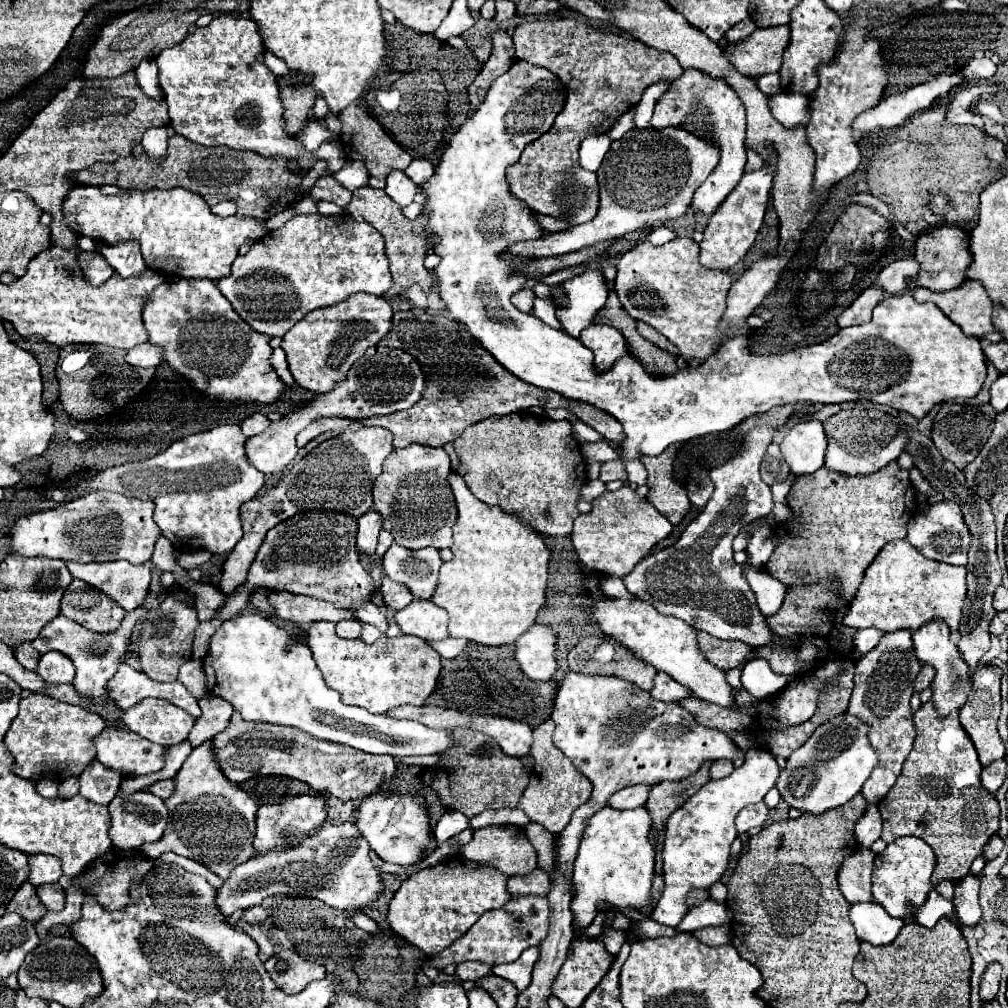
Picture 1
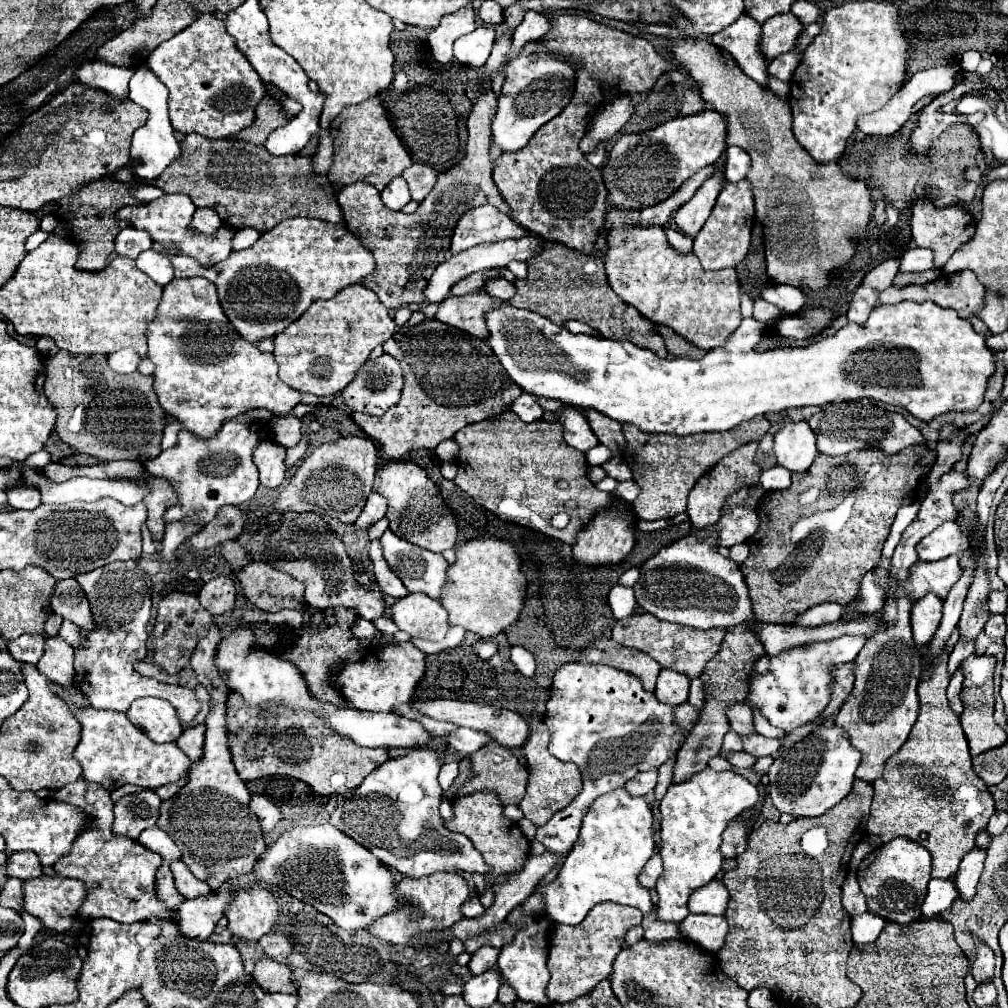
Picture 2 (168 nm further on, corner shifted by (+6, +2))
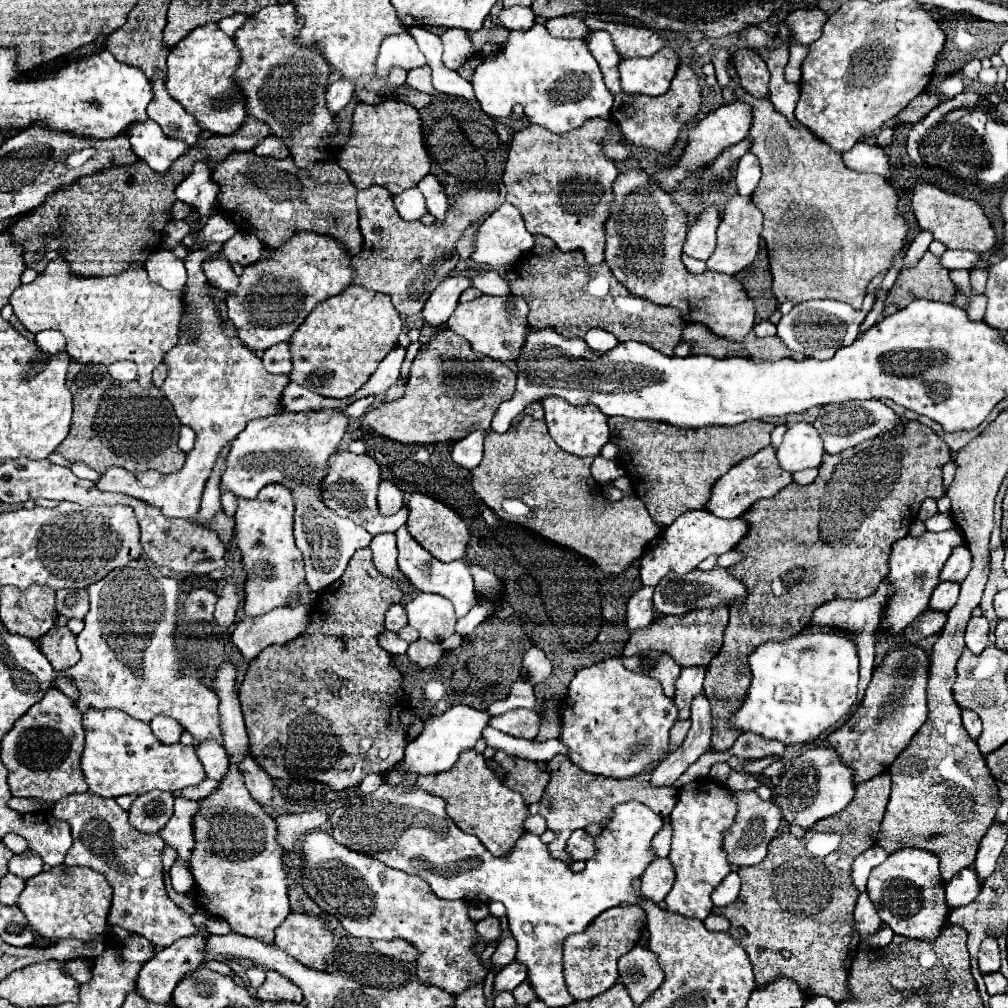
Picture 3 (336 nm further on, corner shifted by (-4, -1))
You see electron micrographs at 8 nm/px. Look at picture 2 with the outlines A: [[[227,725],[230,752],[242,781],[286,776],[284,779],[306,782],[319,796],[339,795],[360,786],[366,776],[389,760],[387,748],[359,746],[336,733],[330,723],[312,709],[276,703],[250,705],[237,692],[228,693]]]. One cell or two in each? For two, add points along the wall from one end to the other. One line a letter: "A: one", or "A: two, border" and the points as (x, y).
A: one

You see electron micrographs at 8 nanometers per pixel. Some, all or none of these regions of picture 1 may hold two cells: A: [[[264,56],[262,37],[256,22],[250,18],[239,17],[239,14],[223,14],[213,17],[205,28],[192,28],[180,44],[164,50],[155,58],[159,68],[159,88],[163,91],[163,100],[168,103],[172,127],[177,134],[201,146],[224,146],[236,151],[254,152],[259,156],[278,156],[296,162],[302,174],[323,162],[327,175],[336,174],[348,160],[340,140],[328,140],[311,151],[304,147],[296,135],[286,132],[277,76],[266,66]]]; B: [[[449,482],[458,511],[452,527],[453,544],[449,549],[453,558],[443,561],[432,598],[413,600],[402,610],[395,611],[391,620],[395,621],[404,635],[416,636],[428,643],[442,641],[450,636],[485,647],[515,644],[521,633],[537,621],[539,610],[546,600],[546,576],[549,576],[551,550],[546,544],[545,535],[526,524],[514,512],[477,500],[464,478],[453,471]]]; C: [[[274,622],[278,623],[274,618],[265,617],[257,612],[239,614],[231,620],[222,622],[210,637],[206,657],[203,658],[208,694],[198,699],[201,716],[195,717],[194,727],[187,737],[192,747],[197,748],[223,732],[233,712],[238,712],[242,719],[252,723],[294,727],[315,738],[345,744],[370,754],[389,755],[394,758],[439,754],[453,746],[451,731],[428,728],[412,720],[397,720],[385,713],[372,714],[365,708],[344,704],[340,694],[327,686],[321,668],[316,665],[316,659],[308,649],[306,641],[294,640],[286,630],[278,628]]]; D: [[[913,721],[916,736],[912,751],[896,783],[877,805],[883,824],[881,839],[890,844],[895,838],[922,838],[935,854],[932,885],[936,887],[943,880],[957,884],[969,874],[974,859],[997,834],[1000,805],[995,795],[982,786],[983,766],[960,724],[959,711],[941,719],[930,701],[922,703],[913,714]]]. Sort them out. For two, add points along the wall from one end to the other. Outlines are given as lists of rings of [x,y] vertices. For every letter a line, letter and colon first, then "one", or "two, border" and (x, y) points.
A: one
B: two, border (431, 598), (448, 616), (446, 629), (449, 635)
C: two, border (208, 694), (217, 695), (225, 699), (235, 711)
D: one

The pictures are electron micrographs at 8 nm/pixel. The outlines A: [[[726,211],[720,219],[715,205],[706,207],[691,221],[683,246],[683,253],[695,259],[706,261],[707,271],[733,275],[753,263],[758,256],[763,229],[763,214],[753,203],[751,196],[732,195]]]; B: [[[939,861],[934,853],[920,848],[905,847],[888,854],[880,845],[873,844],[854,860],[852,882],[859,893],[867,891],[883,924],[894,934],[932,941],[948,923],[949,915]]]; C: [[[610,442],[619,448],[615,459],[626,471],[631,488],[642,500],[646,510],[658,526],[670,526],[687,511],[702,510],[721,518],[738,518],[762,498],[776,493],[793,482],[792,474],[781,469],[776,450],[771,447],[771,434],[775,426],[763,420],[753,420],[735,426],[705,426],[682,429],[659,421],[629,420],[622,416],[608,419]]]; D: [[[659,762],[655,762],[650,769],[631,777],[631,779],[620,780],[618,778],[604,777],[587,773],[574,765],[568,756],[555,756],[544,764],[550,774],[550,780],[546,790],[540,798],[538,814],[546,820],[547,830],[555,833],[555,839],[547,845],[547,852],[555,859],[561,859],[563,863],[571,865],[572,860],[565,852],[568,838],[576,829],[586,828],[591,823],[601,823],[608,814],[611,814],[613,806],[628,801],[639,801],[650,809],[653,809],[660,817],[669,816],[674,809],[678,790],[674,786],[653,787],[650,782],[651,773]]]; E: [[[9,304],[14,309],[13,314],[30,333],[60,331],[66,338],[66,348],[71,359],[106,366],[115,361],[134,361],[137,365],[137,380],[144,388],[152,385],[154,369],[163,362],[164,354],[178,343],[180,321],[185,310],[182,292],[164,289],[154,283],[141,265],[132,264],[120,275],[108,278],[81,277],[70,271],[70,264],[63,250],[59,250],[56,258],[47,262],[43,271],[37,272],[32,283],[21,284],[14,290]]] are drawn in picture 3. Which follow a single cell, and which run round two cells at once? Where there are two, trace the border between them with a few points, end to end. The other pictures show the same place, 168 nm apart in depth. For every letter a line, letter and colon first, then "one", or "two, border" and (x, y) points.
A: two, border (721, 219), (716, 230), (714, 249), (706, 260)
B: two, border (889, 855), (867, 876), (867, 890)
C: two, border (770, 445), (768, 444), (760, 448), (734, 464), (709, 490), (706, 507)
D: one
E: one

